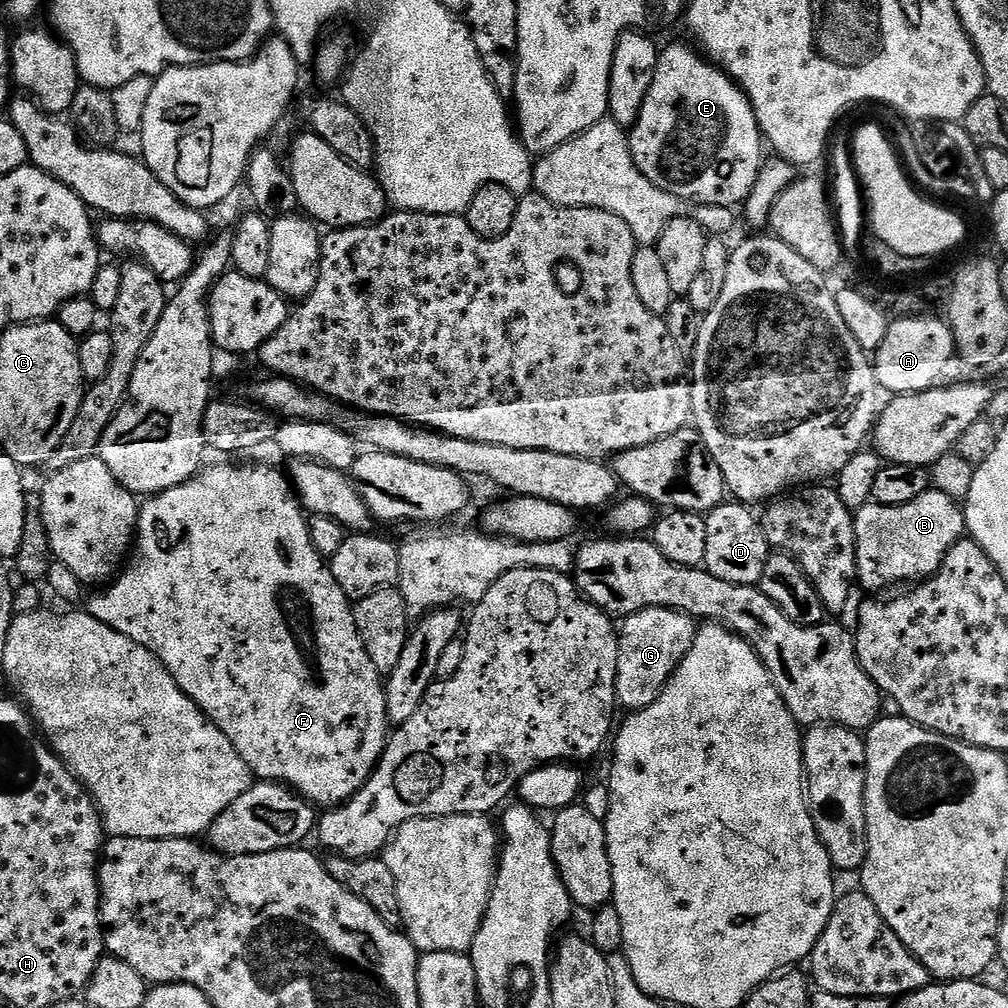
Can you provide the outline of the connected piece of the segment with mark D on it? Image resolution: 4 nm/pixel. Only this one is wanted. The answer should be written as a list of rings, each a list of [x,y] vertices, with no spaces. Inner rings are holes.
[[[725,502],[706,516],[706,558],[703,567],[714,578],[731,584],[759,585],[770,555],[770,545],[757,513],[739,502]]]

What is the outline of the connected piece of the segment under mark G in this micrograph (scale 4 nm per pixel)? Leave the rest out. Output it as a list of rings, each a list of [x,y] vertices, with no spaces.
[[[647,608],[623,617],[618,628],[620,657],[616,675],[616,698],[621,709],[628,708],[629,713],[641,712],[660,697],[674,670],[690,650],[697,627],[693,617],[674,608]]]

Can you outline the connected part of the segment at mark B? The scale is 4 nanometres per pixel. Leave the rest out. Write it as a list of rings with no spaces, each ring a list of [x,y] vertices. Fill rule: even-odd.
[[[929,490],[914,502],[902,506],[886,506],[869,502],[855,509],[856,578],[859,587],[869,588],[869,593],[880,594],[891,584],[923,582],[935,575],[944,565],[949,550],[965,535],[964,509],[946,494]]]

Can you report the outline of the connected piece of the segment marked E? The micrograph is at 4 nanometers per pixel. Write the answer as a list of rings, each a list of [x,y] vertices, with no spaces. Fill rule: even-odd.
[[[672,44],[660,52],[654,82],[646,94],[640,117],[628,132],[628,145],[638,170],[642,170],[654,186],[693,204],[710,204],[714,208],[740,206],[752,193],[766,144],[747,94],[723,70],[688,44]]]

